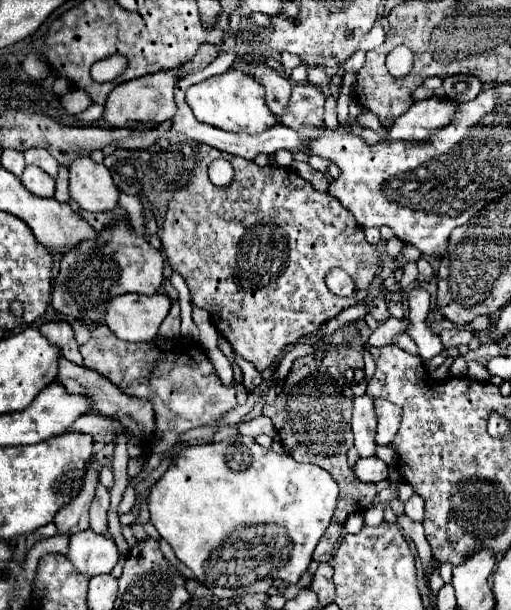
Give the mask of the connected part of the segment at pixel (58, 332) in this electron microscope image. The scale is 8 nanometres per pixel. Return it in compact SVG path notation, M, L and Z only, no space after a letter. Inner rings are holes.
M48 321L48 323L42 323L38 329L40 333L44 333L50 341L54 341L62 349L62 355L68 361L82 365L82 355L78 351L78 343L74 339L74 331L68 321Z

